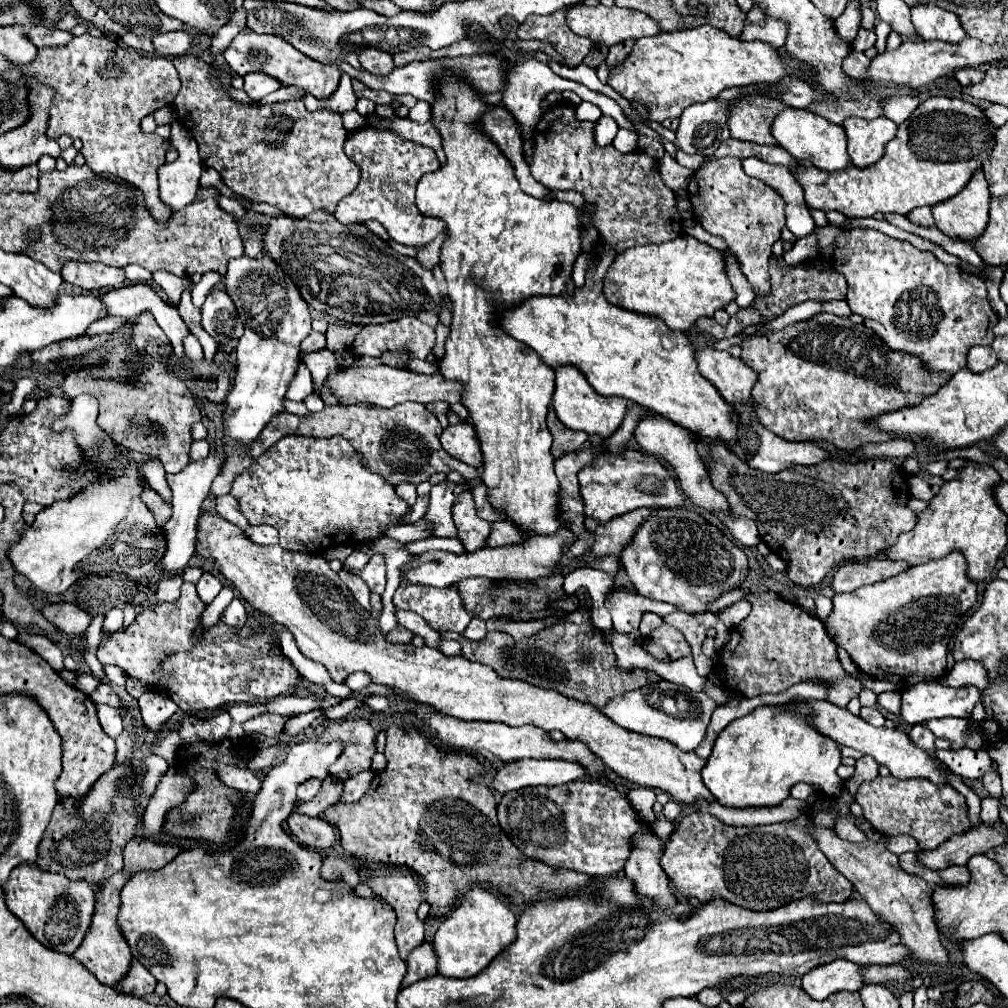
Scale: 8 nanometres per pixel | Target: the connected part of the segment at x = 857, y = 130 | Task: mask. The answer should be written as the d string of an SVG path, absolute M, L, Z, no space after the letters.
M849 117L843 123L843 129L847 135L847 151L851 163L855 167L867 167L881 159L883 147L895 137L897 125L887 117L877 117L871 121Z

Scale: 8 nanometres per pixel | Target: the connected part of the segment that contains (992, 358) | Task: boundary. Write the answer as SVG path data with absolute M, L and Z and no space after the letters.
M971 347L967 355L967 369L975 373L983 373L985 369L993 367L997 361L999 359L991 347Z

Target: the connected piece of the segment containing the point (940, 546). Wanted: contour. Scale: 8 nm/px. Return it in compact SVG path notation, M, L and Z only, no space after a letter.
M969 463L965 469L961 469L957 481L945 483L939 495L929 501L929 507L917 513L917 525L913 527L913 531L901 533L897 543L887 547L887 559L901 559L915 567L959 551L967 561L967 577L973 583L981 583L991 577L999 555L1007 545L1007 515L997 507L991 495L991 487L999 481L1001 477L993 467Z

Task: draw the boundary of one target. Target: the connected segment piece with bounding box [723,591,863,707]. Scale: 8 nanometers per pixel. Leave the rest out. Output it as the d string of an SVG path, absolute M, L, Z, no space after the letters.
M753 591L747 595L747 601L751 603L751 613L731 631L729 643L723 647L723 671L729 691L739 691L743 697L757 697L761 693L781 693L801 681L823 681L827 685L827 701L839 707L847 707L847 703L861 693L861 683L841 667L837 647L815 615L805 613L773 591Z

